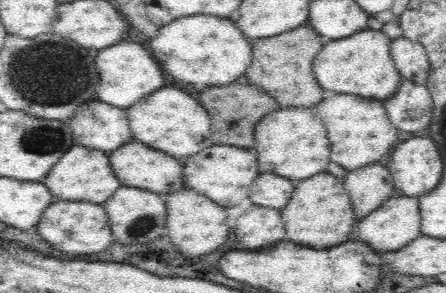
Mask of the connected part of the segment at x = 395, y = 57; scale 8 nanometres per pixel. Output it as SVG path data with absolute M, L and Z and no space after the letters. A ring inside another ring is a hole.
M404 36L391 39L389 53L403 79L424 83L429 72L429 58L424 46Z

